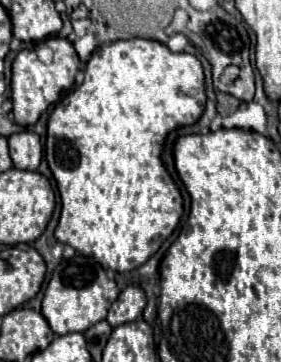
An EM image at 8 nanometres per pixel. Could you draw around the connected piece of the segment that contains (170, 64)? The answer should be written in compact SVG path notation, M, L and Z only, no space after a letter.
M145 38L117 40L117 42L109 42L109 44L101 46L87 62L83 84L79 88L75 88L71 94L67 94L67 98L63 98L53 108L53 112L49 114L49 120L47 120L45 156L49 162L49 170L51 170L53 178L57 180L57 188L59 188L59 196L61 196L61 218L55 228L55 238L63 244L69 244L83 256L93 256L103 268L109 268L115 272L129 272L129 270L145 264L149 260L149 256L153 256L159 250L159 246L173 234L173 230L177 228L179 218L183 214L183 198L181 198L173 178L167 174L167 170L161 162L161 150L163 150L165 136L167 136L167 132L171 132L179 126L185 126L185 124L189 126L189 124L197 122L199 116L203 114L205 102L207 102L207 98L205 98L203 68L201 68L201 62L193 54L187 54L187 52L173 54L173 52L169 52L169 48L165 44L155 42L155 40L145 40Z

